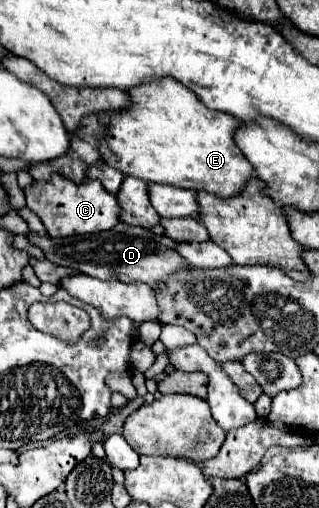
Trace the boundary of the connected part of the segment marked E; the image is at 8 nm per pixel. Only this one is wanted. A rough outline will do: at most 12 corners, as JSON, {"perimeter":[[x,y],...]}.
{"perimeter":[[171,78],[133,88],[101,154],[221,198],[255,170],[235,116]]}

